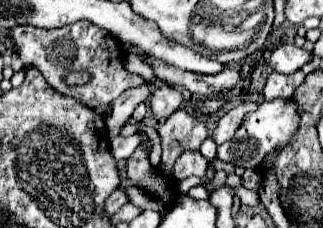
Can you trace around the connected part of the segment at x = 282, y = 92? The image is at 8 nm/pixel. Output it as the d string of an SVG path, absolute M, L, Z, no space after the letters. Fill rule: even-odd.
M299 70L295 74L277 74L273 72L267 78L267 84L263 88L263 96L265 100L277 100L277 98L289 98L293 94L293 90L303 84L305 74Z

